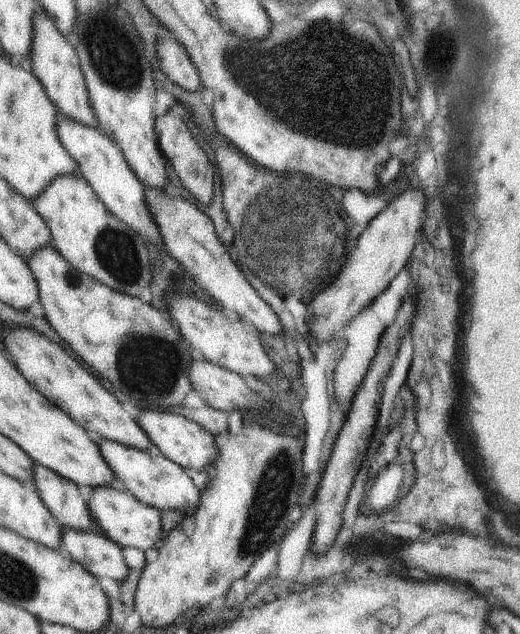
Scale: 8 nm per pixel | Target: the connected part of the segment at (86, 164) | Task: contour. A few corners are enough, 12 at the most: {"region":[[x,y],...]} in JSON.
{"region":[[56,111],[62,147],[120,221],[162,249],[144,186],[100,127]]}

